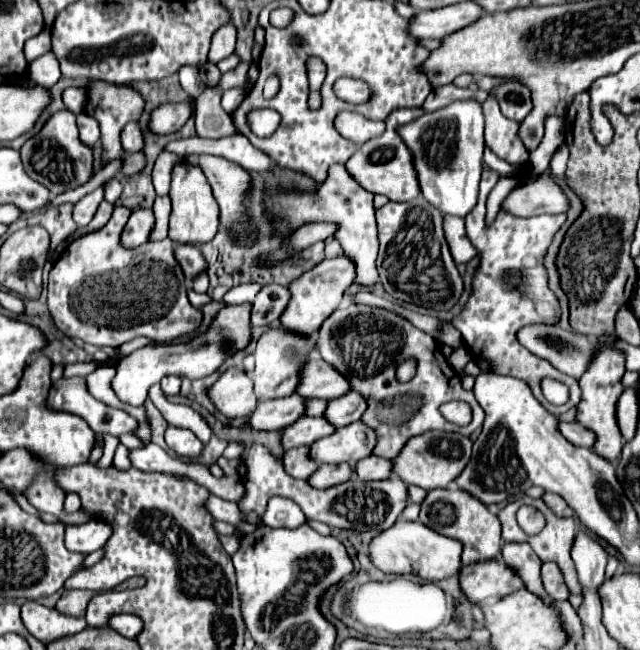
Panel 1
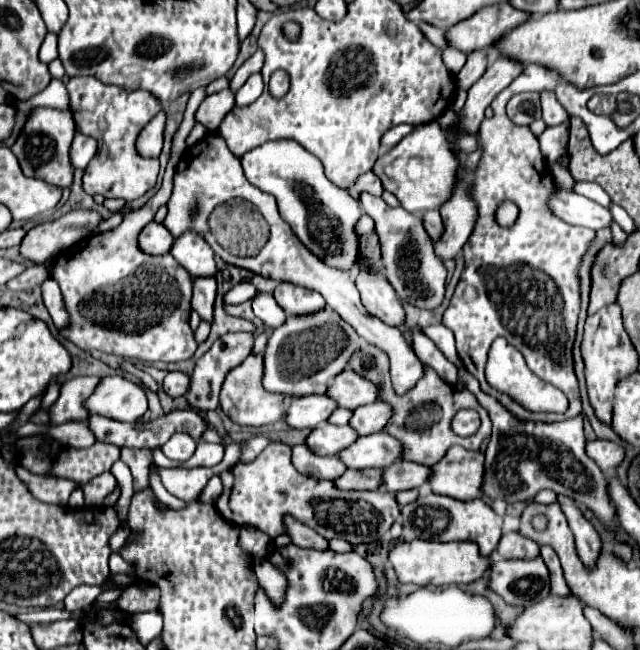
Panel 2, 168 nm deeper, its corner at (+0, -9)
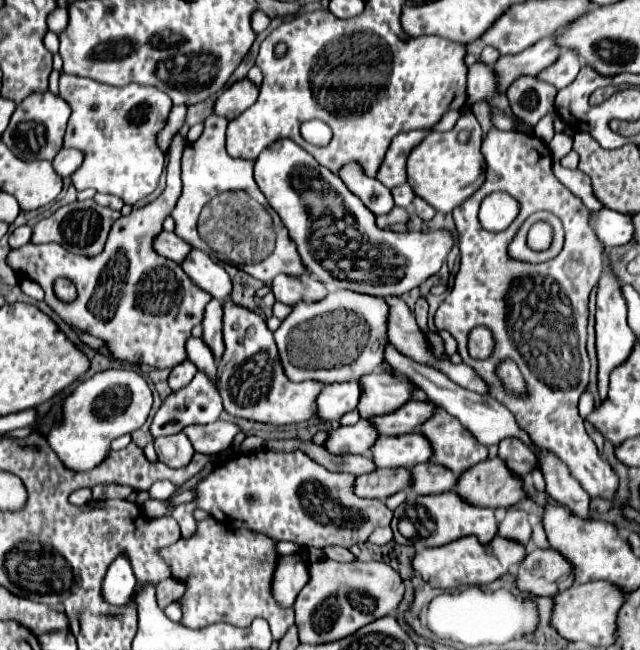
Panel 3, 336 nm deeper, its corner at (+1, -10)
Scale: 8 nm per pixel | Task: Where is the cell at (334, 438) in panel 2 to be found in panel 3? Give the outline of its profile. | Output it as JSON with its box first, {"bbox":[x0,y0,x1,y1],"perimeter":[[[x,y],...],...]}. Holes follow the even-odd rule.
{"bbox":[325,419,379,455],"perimeter":[[[359,419],[355,425],[339,427],[331,431],[325,447],[335,455],[345,455],[345,453],[369,455],[377,439],[379,439],[379,431],[375,429],[375,425],[369,423],[367,419]]]}

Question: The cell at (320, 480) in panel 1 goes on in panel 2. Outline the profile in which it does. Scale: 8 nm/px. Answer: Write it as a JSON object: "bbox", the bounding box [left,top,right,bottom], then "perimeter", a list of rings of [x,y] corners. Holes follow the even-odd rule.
{"bbox":[334,470,380,490],"perimeter":[[[346,470],[340,478],[334,480],[334,486],[340,490],[376,490],[380,486],[380,470]]]}

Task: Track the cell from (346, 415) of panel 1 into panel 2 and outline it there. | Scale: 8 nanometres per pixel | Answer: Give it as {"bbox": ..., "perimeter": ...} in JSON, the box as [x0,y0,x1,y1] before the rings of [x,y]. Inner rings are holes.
{"bbox":[348,402,392,436],"perimeter":[[[372,402],[372,404],[358,406],[348,424],[358,432],[358,436],[366,436],[366,434],[374,434],[374,432],[384,430],[390,416],[392,416],[392,410],[388,404]]]}

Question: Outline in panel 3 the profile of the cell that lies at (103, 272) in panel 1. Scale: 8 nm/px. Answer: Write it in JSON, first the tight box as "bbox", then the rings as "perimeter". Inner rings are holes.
{"bbox":[7,135,211,369],"perimeter":[[[177,135],[169,147],[165,191],[145,207],[121,215],[113,223],[99,257],[73,257],[59,243],[27,243],[19,249],[11,249],[7,255],[7,265],[15,273],[29,277],[43,287],[45,303],[65,323],[107,341],[115,359],[135,365],[145,363],[155,369],[173,369],[187,359],[185,341],[191,337],[191,329],[201,325],[205,307],[211,301],[211,295],[195,287],[181,265],[161,257],[153,249],[153,239],[163,231],[163,221],[169,217],[181,195],[179,159],[183,147],[185,143],[181,135]],[[57,277],[69,277],[77,285],[77,301],[63,303],[55,297],[53,281]]]}

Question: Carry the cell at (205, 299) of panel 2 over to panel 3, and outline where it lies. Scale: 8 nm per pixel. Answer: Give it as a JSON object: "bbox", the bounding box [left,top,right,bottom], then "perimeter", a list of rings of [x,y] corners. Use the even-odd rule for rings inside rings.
{"bbox":[203,299,225,359],"perimeter":[[[211,299],[211,303],[205,309],[205,319],[203,319],[203,341],[211,349],[215,359],[219,359],[225,349],[223,337],[221,337],[221,321],[223,321],[221,301]]]}

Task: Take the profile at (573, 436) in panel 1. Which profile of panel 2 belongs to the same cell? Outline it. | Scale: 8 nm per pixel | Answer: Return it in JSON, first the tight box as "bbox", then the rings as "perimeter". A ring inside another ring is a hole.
{"bbox":[586,440,624,468],"perimeter":[[[590,440],[586,442],[586,454],[602,468],[616,468],[622,458],[624,458],[624,450],[620,444],[608,442],[608,440]]]}

